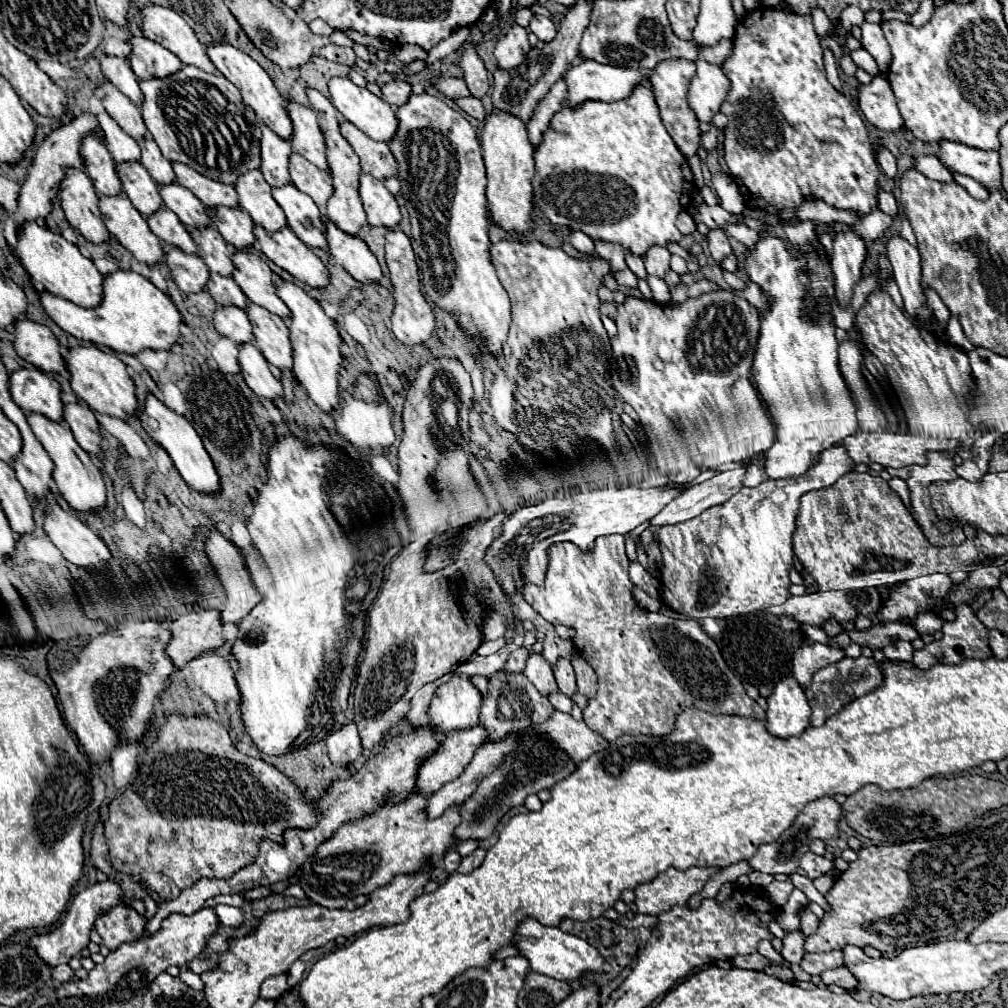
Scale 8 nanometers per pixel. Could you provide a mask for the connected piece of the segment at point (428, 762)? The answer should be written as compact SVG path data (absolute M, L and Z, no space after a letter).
M479 726L449 732L439 748L419 764L415 792L427 796L457 778L479 746L483 746L483 728Z

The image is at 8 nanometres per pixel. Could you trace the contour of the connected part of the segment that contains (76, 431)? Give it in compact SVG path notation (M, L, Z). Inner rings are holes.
M67 404L65 406L65 422L69 424L77 444L87 452L97 456L99 460L103 458L103 450L101 450L101 432L99 432L99 424L95 420L95 414L91 412L91 408L87 404Z

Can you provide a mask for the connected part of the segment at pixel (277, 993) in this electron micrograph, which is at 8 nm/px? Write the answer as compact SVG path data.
M271 976L261 984L261 998L263 1000L277 1000L287 992L287 976Z

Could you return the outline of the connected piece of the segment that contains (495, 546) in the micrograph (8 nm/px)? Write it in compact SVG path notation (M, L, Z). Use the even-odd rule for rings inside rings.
M667 484L667 486L655 486L655 488L639 488L639 486L625 486L625 488L601 488L601 490L591 490L591 492L579 492L571 494L567 498L549 498L525 508L519 508L505 524L503 524L503 534L495 538L485 552L485 562L493 570L495 580L501 584L503 590L507 592L521 592L523 584L527 580L535 580L535 584L543 582L545 568L547 568L547 548L559 540L569 540L573 544L579 544L583 552L591 548L597 536L605 534L627 534L639 524L651 520L659 510L663 510L673 498L677 498L683 492L681 484Z

